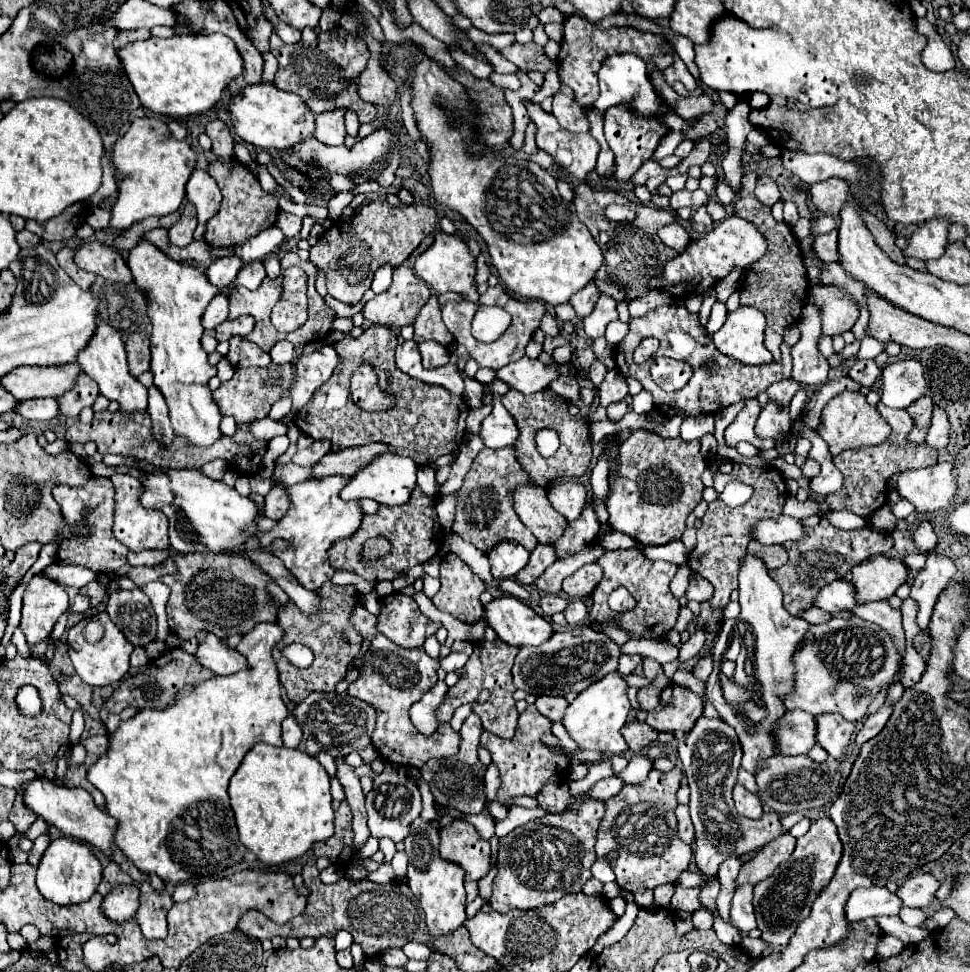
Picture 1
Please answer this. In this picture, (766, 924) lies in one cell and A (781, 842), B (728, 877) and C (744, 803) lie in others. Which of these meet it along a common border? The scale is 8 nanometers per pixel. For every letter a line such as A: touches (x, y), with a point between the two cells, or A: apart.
A: touches (778, 864)
B: apart
C: apart

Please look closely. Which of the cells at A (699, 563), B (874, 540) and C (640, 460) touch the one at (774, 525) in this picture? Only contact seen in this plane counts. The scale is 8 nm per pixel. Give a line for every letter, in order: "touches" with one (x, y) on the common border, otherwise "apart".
A: touches (757, 521)
B: touches (796, 539)
C: apart

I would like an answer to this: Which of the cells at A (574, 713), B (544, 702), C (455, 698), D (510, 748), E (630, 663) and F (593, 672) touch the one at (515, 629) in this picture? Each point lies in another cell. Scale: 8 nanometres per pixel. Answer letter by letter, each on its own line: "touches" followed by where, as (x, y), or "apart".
A: apart
B: apart
C: touches (506, 643)
D: apart
E: apart
F: touches (535, 645)

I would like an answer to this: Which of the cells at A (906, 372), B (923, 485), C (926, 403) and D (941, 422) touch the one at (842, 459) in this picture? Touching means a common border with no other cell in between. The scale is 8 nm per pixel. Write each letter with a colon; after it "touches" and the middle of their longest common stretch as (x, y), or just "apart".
A: touches (891, 407)
B: touches (918, 468)
C: touches (910, 417)
D: touches (931, 448)

